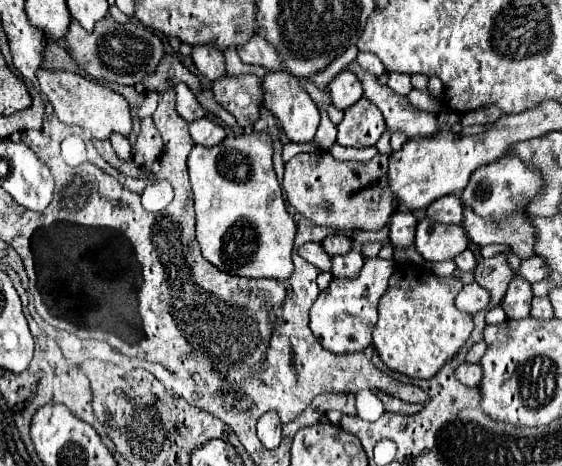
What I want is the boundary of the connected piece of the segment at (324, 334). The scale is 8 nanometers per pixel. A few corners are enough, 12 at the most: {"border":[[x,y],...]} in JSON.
{"border":[[366,258],[358,280],[332,280],[310,308],[326,350],[372,344],[394,260]]}

